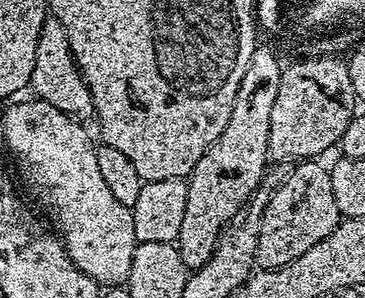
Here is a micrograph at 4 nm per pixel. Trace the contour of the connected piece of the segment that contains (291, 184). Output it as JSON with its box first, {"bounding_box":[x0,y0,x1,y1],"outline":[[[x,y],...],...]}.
{"bounding_box":[256,159,343,269],"outline":[[[305,159],[300,163],[294,164],[286,172],[285,181],[271,195],[267,207],[263,211],[261,220],[261,234],[257,244],[256,264],[262,269],[278,269],[303,255],[303,251],[311,251],[315,243],[327,239],[331,231],[343,218],[339,211],[339,203],[335,203],[335,191],[331,191],[331,175],[326,166],[321,166],[322,162],[317,159]]]}

